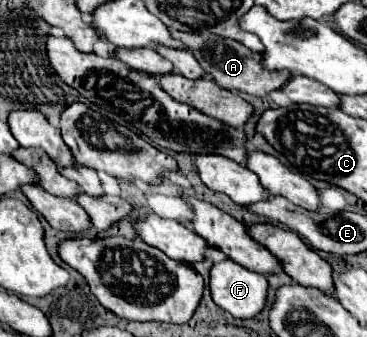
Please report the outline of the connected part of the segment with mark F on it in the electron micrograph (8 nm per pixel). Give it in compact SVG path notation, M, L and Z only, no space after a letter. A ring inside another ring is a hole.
M230 258L210 268L208 286L212 300L236 318L252 318L266 304L266 278L258 272L246 270Z

